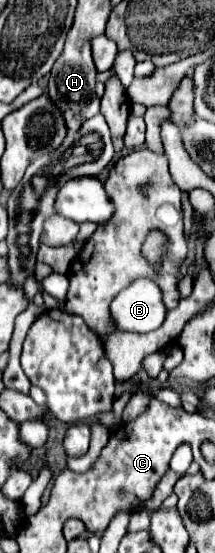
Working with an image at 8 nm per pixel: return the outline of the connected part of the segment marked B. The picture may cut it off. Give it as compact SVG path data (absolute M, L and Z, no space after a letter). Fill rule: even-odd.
M135 280L111 303L111 314L115 316L117 330L127 332L151 332L157 330L167 310L161 302L161 292L151 280Z

